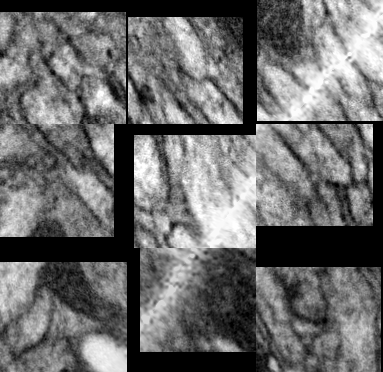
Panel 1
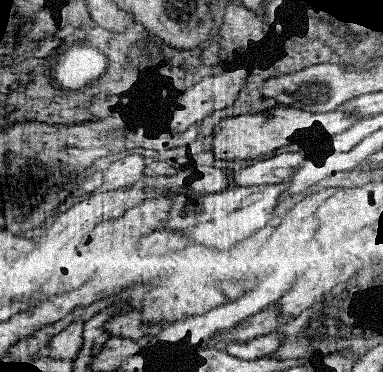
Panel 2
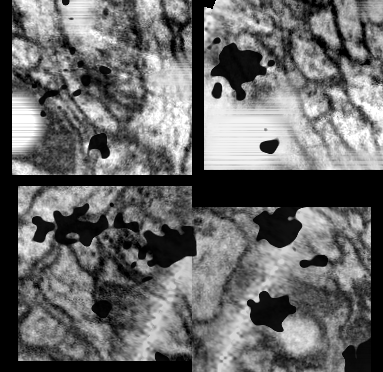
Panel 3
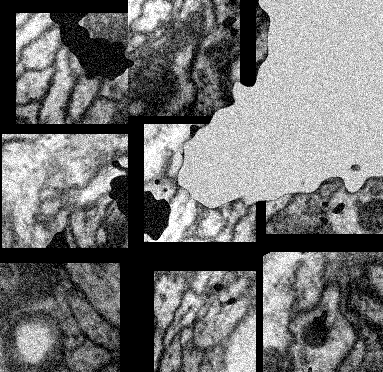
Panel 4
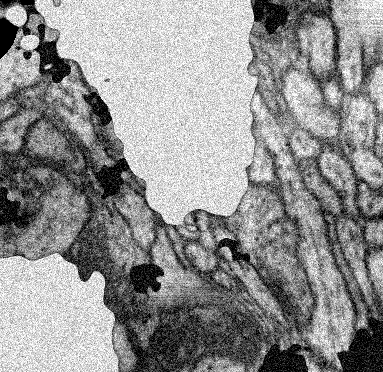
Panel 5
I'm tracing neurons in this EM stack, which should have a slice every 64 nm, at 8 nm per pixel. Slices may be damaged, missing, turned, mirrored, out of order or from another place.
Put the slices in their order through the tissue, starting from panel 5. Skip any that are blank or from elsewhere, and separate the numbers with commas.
5, 3, 1, 4, 2

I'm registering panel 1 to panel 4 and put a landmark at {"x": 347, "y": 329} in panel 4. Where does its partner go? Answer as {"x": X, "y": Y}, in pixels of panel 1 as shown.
{"x": 27, "y": 92}

